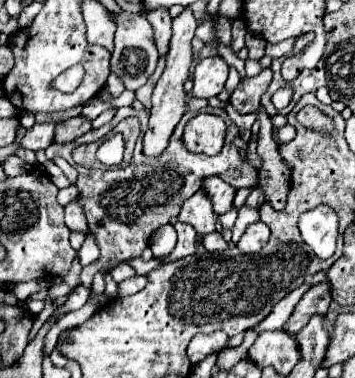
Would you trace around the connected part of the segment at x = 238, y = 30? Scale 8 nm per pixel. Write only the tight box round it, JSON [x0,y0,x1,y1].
[232,18,246,54]

